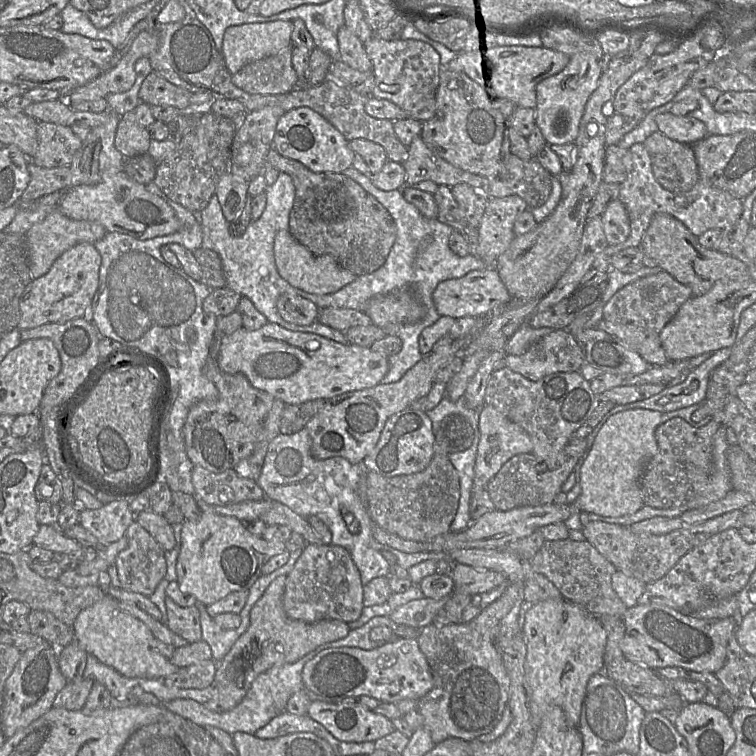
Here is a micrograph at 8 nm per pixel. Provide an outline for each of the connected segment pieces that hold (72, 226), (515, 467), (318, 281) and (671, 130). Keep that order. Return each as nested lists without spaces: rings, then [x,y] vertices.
[[[58,209],[54,210],[47,215],[43,221],[30,227],[24,235],[28,266],[32,279],[34,280],[45,275],[57,258],[68,249],[83,242],[95,244],[98,240],[102,239],[106,233],[106,229],[99,223],[73,220],[66,217]]]
[[[586,438],[569,441],[558,456],[558,467],[551,471],[547,470],[544,463],[539,463],[532,453],[519,454],[511,458],[487,485],[487,491],[495,508],[499,511],[508,511],[554,503],[555,497],[562,491],[563,484],[574,470],[586,445]]]
[[[288,230],[279,231],[273,245],[274,263],[278,275],[290,286],[313,295],[334,294],[356,280],[357,276],[341,268],[329,255],[314,256],[299,244]]]
[[[666,112],[658,114],[654,120],[656,132],[682,144],[693,145],[708,136],[704,123],[694,118]]]

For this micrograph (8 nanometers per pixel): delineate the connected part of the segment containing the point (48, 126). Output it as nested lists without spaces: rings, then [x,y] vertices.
[[[48,122],[37,123],[37,141],[37,151],[30,162],[44,168],[70,166],[82,145],[71,127]]]

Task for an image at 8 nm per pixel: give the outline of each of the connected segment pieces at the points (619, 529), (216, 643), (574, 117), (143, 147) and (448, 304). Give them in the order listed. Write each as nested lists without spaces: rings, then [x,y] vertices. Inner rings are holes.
[[[735,510],[660,535],[636,534],[628,527],[602,521],[589,522],[583,526],[581,532],[586,540],[615,566],[617,571],[621,571],[647,584],[663,577],[683,555],[710,536],[729,528],[738,530],[742,526],[744,526],[743,513],[741,510]]]
[[[198,603],[196,605],[200,610],[200,622],[202,626],[202,640],[207,642],[212,650],[212,659],[218,663],[231,650],[235,642],[243,635],[247,629],[242,630],[241,625],[232,630],[220,628],[207,612],[207,606]]]
[[[578,53],[570,57],[562,71],[537,84],[535,125],[548,145],[563,145],[575,141],[585,105],[597,88],[601,74],[601,60],[589,53]]]
[[[134,111],[120,117],[114,146],[124,158],[147,153],[150,141],[148,129],[137,122]]]
[[[490,266],[481,270],[471,271],[461,278],[439,283],[433,291],[432,299],[440,317],[472,317],[478,319],[488,314],[494,314],[494,317],[500,314],[511,300],[511,297],[494,267]]]

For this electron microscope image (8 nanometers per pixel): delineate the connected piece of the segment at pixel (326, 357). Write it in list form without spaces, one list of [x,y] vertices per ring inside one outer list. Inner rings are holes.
[[[270,323],[258,330],[249,331],[241,327],[230,335],[223,335],[217,362],[223,372],[244,375],[254,388],[270,394],[275,401],[282,401],[286,406],[330,400],[346,393],[374,388],[389,369],[388,358],[369,348],[340,344],[317,335],[290,332]]]

